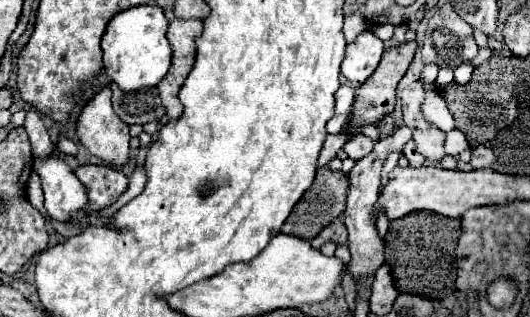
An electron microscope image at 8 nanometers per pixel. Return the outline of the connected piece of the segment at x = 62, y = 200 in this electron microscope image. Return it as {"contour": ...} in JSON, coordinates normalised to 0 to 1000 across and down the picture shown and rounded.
{"contour":[[[96,486],[89,498],[62,505],[62,543],[77,555],[77,593],[85,612],[85,656],[96,688],[126,700],[134,669],[164,650],[164,612],[123,505]]]}

